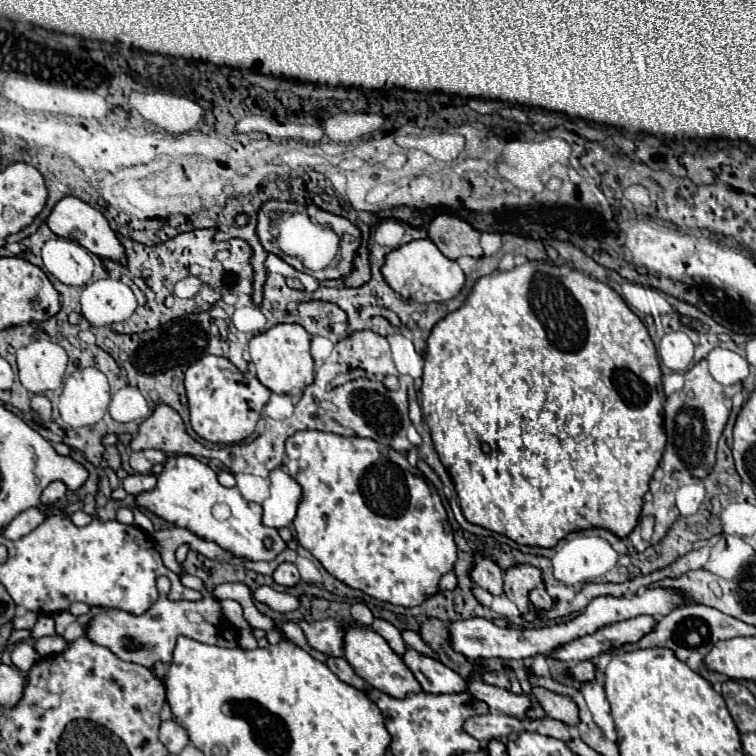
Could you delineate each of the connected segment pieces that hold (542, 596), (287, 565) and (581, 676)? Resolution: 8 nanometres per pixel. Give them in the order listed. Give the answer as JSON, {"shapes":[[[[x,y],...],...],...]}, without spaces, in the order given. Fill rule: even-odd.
{"shapes":[[[[538,586],[530,592],[530,602],[534,604],[534,608],[538,610],[550,610],[552,608],[552,598],[548,596],[546,588],[544,586]]],[[[282,562],[276,570],[274,570],[274,580],[282,586],[294,586],[300,582],[300,574],[298,574],[298,568],[296,564],[292,562]]],[[[576,662],[570,666],[570,672],[578,682],[588,682],[588,680],[594,680],[596,666],[594,662]]]]}

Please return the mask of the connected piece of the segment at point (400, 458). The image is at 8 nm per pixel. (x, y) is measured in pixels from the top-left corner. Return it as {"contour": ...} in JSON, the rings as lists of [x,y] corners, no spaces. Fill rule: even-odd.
{"contour":[[[300,430],[300,432],[296,432],[294,436],[290,436],[286,440],[286,464],[284,464],[284,468],[302,486],[302,498],[298,502],[298,512],[296,512],[296,516],[292,520],[296,532],[298,532],[298,544],[304,546],[306,550],[310,550],[334,578],[342,580],[350,588],[366,592],[372,598],[378,598],[382,602],[392,602],[392,604],[398,604],[398,606],[406,606],[406,608],[418,606],[426,598],[430,598],[432,594],[438,592],[440,576],[446,574],[446,572],[452,572],[454,562],[456,562],[454,534],[452,534],[452,526],[448,524],[448,514],[446,514],[446,508],[442,504],[440,494],[436,492],[436,488],[432,488],[428,484],[426,478],[418,476],[412,470],[412,466],[408,464],[404,452],[398,452],[394,448],[386,448],[384,444],[378,444],[376,440],[366,440],[366,438],[360,438],[360,436],[346,438],[346,436],[338,436],[334,432]]]}

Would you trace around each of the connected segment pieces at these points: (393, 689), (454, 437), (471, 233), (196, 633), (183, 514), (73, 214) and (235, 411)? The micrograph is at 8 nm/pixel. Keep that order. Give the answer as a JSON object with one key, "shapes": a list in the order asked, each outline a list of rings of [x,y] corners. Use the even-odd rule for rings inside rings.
{"shapes":[[[[348,624],[344,638],[344,656],[348,660],[348,664],[356,670],[356,674],[372,688],[378,688],[394,698],[404,698],[410,692],[420,692],[422,686],[418,684],[418,680],[414,680],[414,674],[406,668],[406,664],[402,662],[402,658],[388,646],[388,642],[376,634],[372,628],[364,628],[360,624]]],[[[530,260],[506,272],[494,272],[478,278],[466,302],[458,310],[436,322],[428,336],[420,388],[420,406],[424,420],[430,426],[430,434],[440,460],[454,480],[466,520],[492,532],[500,532],[518,544],[542,548],[552,548],[568,532],[582,528],[608,528],[620,538],[628,536],[634,530],[644,504],[644,494],[648,492],[648,482],[658,468],[666,446],[666,432],[662,424],[664,398],[662,372],[654,342],[642,320],[628,308],[622,296],[614,292],[608,284],[594,280],[576,268],[554,266],[550,262],[536,260]]],[[[438,214],[430,222],[428,238],[440,248],[444,256],[452,260],[458,260],[460,256],[482,256],[480,232],[474,230],[468,222],[450,214]]],[[[159,577],[157,587],[159,587],[158,600],[140,616],[134,616],[134,614],[122,612],[122,610],[106,610],[106,612],[94,616],[88,622],[88,638],[100,646],[110,648],[118,658],[122,658],[126,662],[142,664],[150,670],[154,668],[154,664],[158,660],[162,660],[166,664],[172,660],[174,644],[180,634],[200,640],[200,642],[206,642],[206,644],[218,644],[220,640],[224,640],[226,648],[238,646],[236,628],[224,618],[220,602],[214,596],[208,594],[198,602],[188,602],[188,600],[174,602],[174,600],[168,600],[171,583],[167,577]],[[214,624],[224,624],[224,638],[218,638],[220,630]]],[[[170,456],[164,472],[158,476],[156,488],[136,494],[136,504],[174,526],[190,530],[202,540],[216,542],[222,550],[230,552],[236,558],[244,558],[252,562],[274,560],[282,550],[286,550],[286,542],[280,538],[278,530],[266,528],[262,524],[262,506],[246,500],[236,486],[234,488],[222,486],[216,478],[216,472],[208,464],[196,460],[194,456]],[[216,504],[226,504],[230,508],[230,516],[226,520],[214,518],[212,508]],[[266,536],[274,540],[274,546],[270,550],[264,548]]],[[[64,196],[62,200],[58,200],[58,204],[52,208],[50,216],[48,216],[48,226],[54,234],[62,236],[62,238],[70,238],[76,240],[80,246],[84,246],[88,252],[100,256],[100,258],[110,258],[116,260],[120,264],[126,264],[126,256],[124,256],[124,248],[120,244],[120,240],[116,238],[114,230],[110,228],[110,224],[106,222],[106,218],[102,216],[100,210],[92,208],[90,204],[86,204],[84,200],[76,198],[76,196]]],[[[204,356],[192,364],[184,374],[186,396],[190,404],[190,422],[198,436],[214,444],[238,444],[252,436],[262,408],[270,398],[270,390],[250,374],[240,372],[224,356]]]]}

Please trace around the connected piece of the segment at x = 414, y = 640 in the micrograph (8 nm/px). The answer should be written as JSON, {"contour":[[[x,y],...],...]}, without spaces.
{"contour":[[[402,630],[402,638],[404,638],[404,642],[406,642],[406,646],[410,646],[410,648],[414,648],[414,650],[418,650],[420,654],[426,654],[426,656],[432,656],[432,658],[436,658],[436,654],[422,642],[422,638],[414,632],[414,630]]]}

